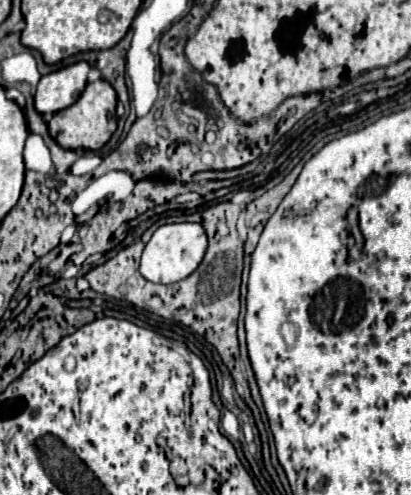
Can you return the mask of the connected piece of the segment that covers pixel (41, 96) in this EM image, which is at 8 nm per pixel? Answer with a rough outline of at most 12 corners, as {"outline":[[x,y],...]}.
{"outline":[[90,65],[58,69],[40,79],[40,115],[70,107],[84,91]]}

